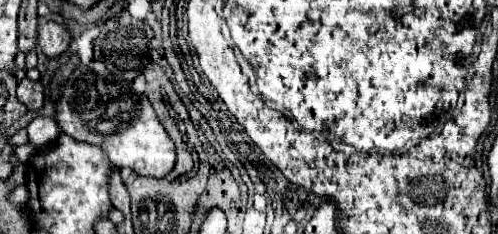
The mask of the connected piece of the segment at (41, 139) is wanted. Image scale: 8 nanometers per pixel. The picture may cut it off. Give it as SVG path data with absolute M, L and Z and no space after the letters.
M35 117L29 123L27 133L29 133L29 145L39 149L39 147L55 141L61 131L59 131L59 127L57 127L53 117Z

